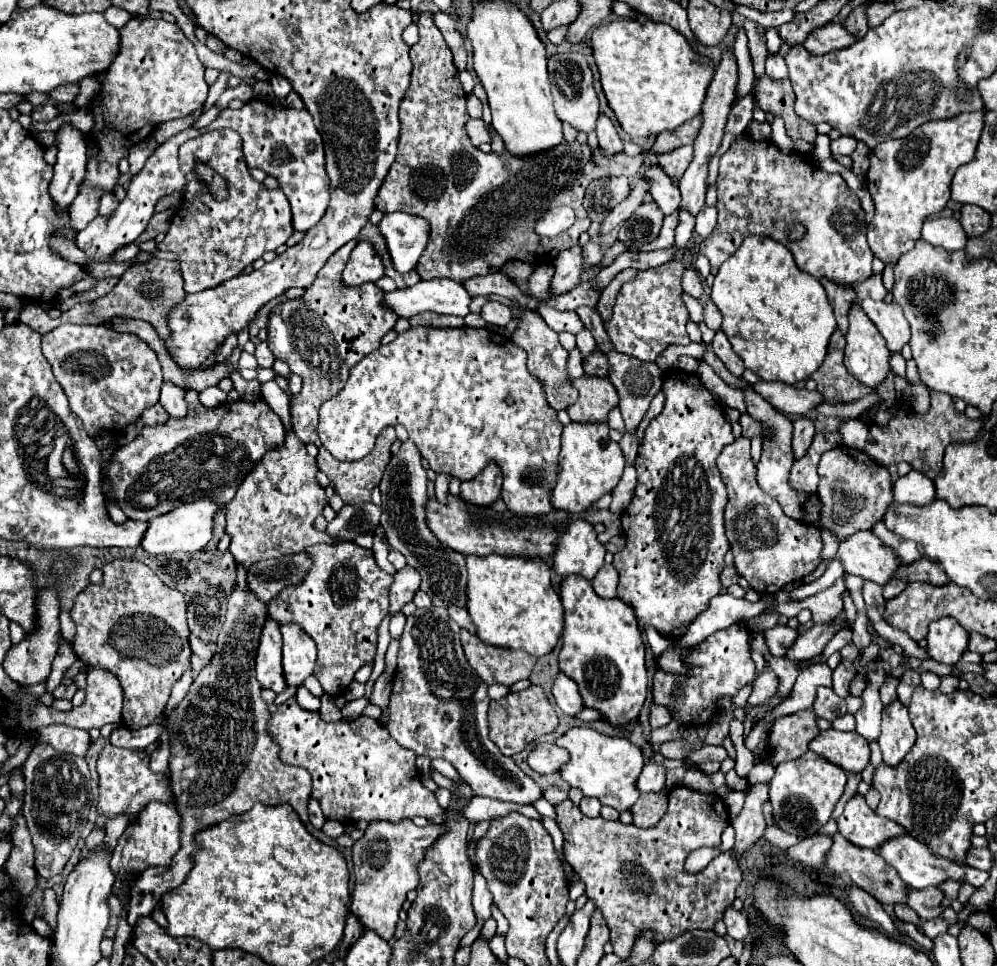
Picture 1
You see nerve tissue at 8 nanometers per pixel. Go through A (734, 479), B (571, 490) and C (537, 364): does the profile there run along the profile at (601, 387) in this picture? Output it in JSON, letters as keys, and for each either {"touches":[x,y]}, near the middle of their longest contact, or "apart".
{"A":"apart","B":{"touches":[588,423]},"C":{"touches":[576,390]}}

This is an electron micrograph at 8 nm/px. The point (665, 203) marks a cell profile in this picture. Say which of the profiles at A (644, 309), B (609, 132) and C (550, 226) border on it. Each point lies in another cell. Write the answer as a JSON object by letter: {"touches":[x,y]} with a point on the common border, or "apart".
{"A":"apart","B":"apart","C":"apart"}

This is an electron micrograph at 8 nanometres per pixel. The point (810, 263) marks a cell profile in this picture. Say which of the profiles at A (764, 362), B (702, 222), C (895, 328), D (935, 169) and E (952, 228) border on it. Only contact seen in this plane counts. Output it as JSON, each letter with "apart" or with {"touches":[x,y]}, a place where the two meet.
{"A":{"touches":[775,241]},"B":{"touches":[714,227]},"C":"apart","D":{"touches":[867,241]},"E":"apart"}

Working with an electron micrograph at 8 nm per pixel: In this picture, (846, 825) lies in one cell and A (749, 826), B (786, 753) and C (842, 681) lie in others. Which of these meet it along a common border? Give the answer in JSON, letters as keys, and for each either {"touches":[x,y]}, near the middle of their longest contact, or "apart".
{"A":"apart","B":"apart","C":"apart"}

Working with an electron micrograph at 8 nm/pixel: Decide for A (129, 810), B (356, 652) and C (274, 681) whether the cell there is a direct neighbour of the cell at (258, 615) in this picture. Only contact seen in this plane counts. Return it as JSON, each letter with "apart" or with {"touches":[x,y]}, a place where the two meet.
{"A":{"touches":[170,786]},"B":{"touches":[266,610]},"C":{"touches":[256,655]}}

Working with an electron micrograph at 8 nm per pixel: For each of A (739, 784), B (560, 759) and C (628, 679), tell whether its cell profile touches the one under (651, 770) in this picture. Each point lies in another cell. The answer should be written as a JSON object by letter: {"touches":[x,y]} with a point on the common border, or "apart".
{"A":"apart","B":"apart","C":"apart"}

